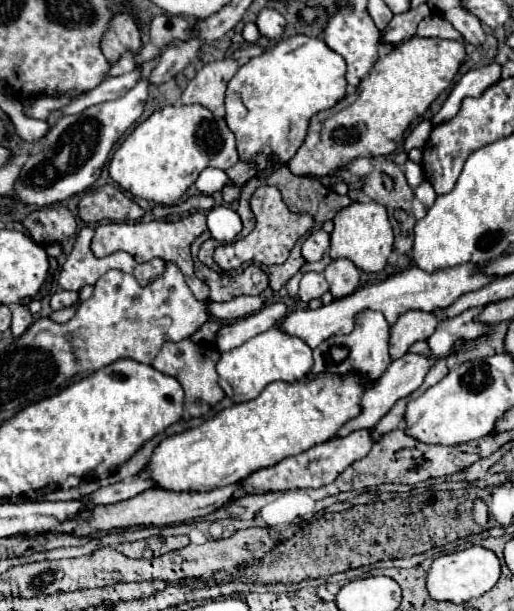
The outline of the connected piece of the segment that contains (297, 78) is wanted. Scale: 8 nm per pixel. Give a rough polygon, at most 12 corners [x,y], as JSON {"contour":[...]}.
{"contour":[[295,35],[225,93],[239,157],[265,169],[345,97],[345,61]]}

